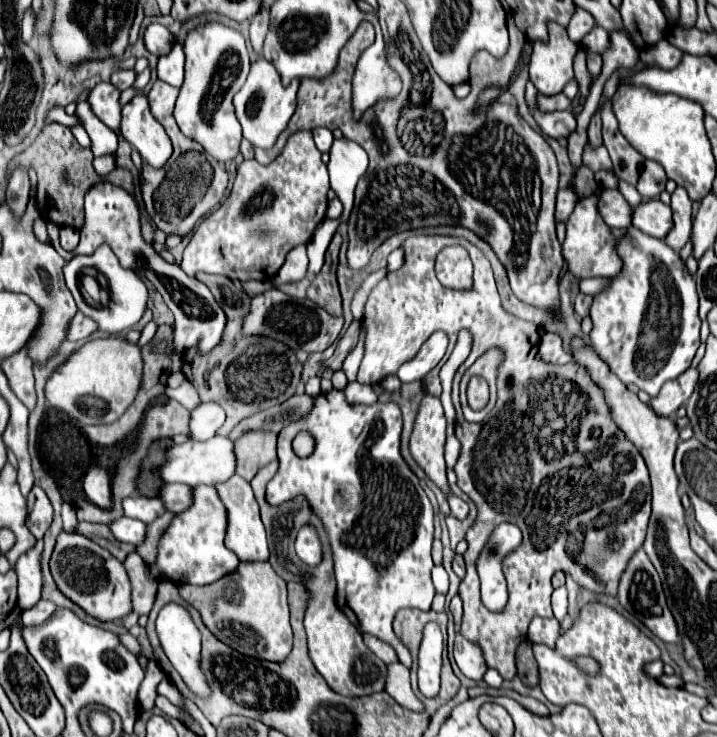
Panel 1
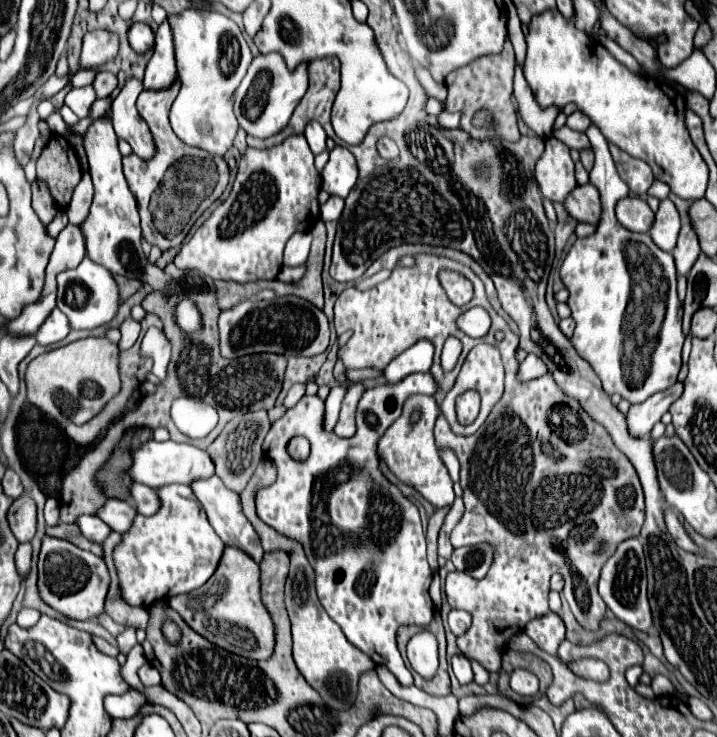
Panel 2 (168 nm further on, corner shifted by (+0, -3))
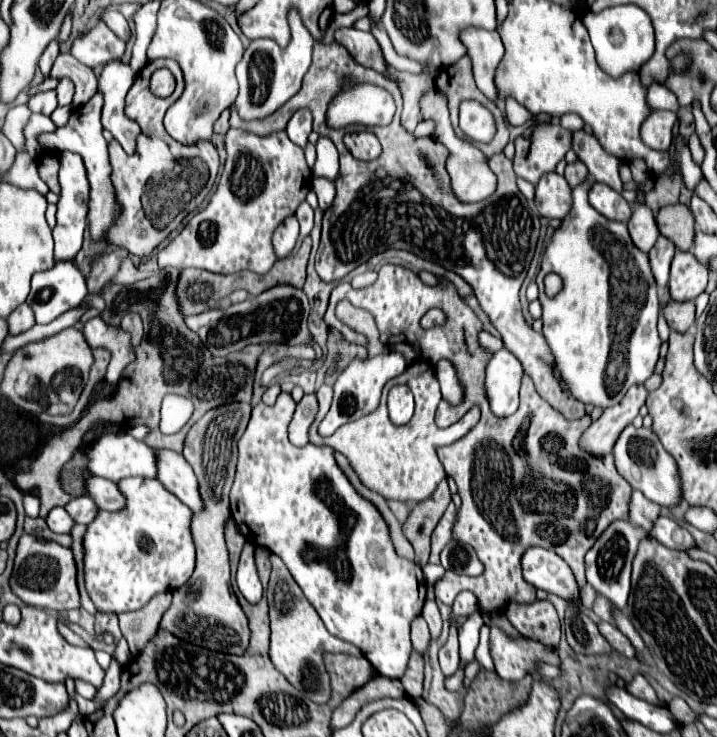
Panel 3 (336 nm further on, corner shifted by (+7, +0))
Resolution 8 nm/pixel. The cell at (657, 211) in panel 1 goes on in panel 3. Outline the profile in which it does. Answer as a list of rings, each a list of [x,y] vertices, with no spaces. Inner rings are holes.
[[[601,182],[591,184],[589,204],[609,220],[627,222],[631,216],[631,204],[621,194],[617,194],[615,190],[611,190],[609,186]]]

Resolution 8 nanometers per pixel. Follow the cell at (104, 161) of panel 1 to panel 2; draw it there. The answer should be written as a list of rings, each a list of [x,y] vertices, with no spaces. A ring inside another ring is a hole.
[[[86,171],[82,181],[78,183],[78,187],[74,189],[74,195],[72,195],[72,201],[66,209],[68,213],[68,219],[70,223],[82,223],[88,215],[88,209],[90,209],[90,203],[92,203],[92,195],[94,195],[94,187],[92,187],[92,177],[90,173]]]

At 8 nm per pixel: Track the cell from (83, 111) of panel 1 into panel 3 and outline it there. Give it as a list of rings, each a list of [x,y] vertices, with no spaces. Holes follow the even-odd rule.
[[[47,90],[47,92],[39,92],[39,94],[31,96],[27,106],[31,108],[31,112],[41,112],[45,116],[51,116],[51,112],[57,108],[55,90]]]

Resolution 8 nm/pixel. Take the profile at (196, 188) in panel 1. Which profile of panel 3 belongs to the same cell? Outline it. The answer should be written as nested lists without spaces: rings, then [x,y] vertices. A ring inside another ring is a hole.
[[[161,58],[147,62],[145,68],[137,72],[137,78],[125,100],[125,116],[141,126],[137,150],[133,156],[127,156],[119,142],[109,142],[109,158],[113,168],[111,184],[121,206],[119,218],[109,228],[109,242],[127,248],[139,258],[149,256],[181,224],[181,220],[205,200],[215,184],[215,176],[219,170],[219,154],[211,142],[201,140],[199,144],[185,146],[173,140],[163,126],[163,116],[169,104],[173,104],[173,100],[177,100],[183,90],[183,74],[175,60]],[[157,68],[169,68],[177,80],[175,92],[165,100],[153,96],[149,90],[149,78]]]

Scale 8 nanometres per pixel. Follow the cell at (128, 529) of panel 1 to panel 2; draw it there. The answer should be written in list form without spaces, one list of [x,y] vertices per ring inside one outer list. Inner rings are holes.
[[[82,515],[82,517],[78,517],[76,523],[80,525],[82,535],[96,543],[106,541],[106,537],[112,533],[112,529],[102,519],[96,519],[96,515]]]

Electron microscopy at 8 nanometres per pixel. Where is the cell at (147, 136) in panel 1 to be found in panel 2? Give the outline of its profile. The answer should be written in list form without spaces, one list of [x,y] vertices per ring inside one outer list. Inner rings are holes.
[[[136,99],[124,101],[124,109],[112,109],[112,125],[120,139],[128,141],[132,151],[142,159],[156,155],[156,143],[146,121],[136,111]]]

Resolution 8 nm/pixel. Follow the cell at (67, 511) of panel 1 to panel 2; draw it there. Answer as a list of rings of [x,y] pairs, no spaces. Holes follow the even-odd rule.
[[[48,499],[46,501],[46,507],[44,507],[44,519],[46,519],[46,523],[48,525],[56,525],[58,521],[60,521],[60,503],[56,501],[56,499]]]

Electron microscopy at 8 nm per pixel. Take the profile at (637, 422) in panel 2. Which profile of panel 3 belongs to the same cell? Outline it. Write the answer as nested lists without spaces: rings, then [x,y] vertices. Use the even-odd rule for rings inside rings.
[[[641,384],[631,386],[619,404],[603,410],[603,414],[595,422],[591,422],[591,426],[581,434],[581,448],[585,448],[585,452],[589,452],[591,456],[611,454],[617,436],[639,414],[639,408],[645,404],[645,398],[647,390]]]

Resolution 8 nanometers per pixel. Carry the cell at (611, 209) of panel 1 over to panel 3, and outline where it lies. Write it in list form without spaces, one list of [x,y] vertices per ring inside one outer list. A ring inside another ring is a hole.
[[[549,172],[535,184],[535,208],[545,218],[563,218],[571,210],[571,188],[563,176]]]

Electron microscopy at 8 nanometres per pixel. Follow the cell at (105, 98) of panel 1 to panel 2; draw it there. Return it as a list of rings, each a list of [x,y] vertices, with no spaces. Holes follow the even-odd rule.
[[[92,85],[88,87],[80,87],[80,89],[72,89],[68,95],[66,95],[66,105],[80,117],[90,117],[90,109],[92,109],[92,103],[96,101],[96,91]]]

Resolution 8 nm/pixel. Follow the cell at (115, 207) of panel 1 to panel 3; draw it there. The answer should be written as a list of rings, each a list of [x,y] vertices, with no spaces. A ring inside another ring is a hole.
[[[95,94],[87,104],[79,106],[69,122],[63,128],[57,128],[51,134],[39,134],[37,140],[41,146],[51,148],[51,150],[69,150],[69,152],[77,152],[87,168],[87,176],[89,176],[89,184],[91,184],[91,200],[89,200],[89,228],[91,228],[91,236],[95,240],[105,240],[105,232],[109,228],[109,224],[113,224],[113,220],[119,214],[119,206],[115,200],[115,192],[111,186],[111,164],[109,164],[109,152],[107,152],[107,142],[103,138],[103,126],[101,126],[101,106],[103,106],[103,96]]]

